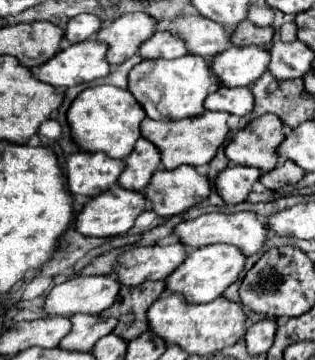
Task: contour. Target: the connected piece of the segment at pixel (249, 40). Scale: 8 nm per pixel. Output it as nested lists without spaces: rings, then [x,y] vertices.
[[[244,21],[244,25],[238,25],[236,33],[232,33],[232,43],[238,47],[270,45],[272,37],[274,37],[274,27],[258,27],[250,21]]]

